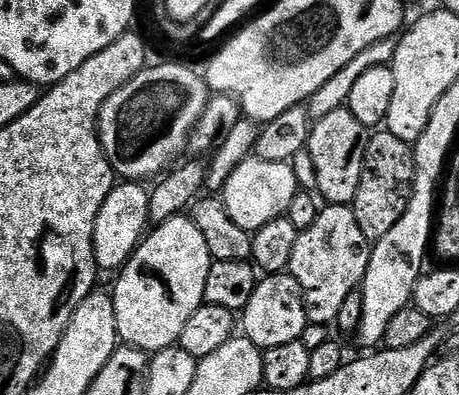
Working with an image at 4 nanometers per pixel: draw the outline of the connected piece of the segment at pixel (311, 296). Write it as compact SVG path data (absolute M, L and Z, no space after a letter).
M330 204L322 209L322 212L306 228L302 227L298 231L295 250L291 250L291 262L287 269L288 275L293 276L299 282L307 318L310 325L313 326L316 324L332 325L336 321L339 309L342 308L347 294L356 291L361 281L364 280L371 251L371 242L363 234L363 230L359 230L359 222L355 222L352 207L343 204Z

